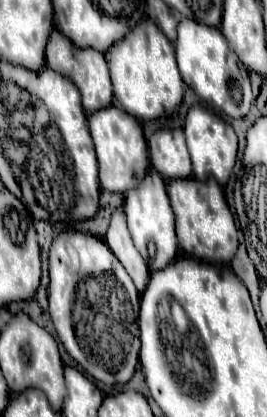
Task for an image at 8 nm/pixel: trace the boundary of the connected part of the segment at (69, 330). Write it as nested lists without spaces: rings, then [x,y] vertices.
[[[69,231],[69,233],[61,233],[55,241],[53,241],[53,247],[51,247],[51,253],[49,253],[49,315],[53,319],[53,325],[55,325],[55,331],[57,331],[57,337],[59,341],[63,343],[65,351],[73,357],[73,361],[77,361],[91,377],[95,377],[97,381],[103,381],[107,385],[115,385],[115,377],[101,369],[99,365],[91,363],[85,353],[81,351],[77,339],[75,339],[75,331],[73,331],[73,321],[71,321],[71,305],[73,305],[73,295],[75,295],[75,287],[79,281],[83,281],[85,277],[95,277],[97,275],[115,275],[117,277],[117,283],[125,289],[127,293],[127,299],[131,301],[133,305],[133,311],[137,311],[137,318],[139,317],[140,307],[140,294],[138,293],[131,277],[127,277],[127,271],[123,269],[123,265],[119,265],[119,261],[115,261],[115,255],[107,249],[105,241],[97,239],[97,237],[91,237],[91,235],[85,235],[85,233],[75,233],[75,231]]]

